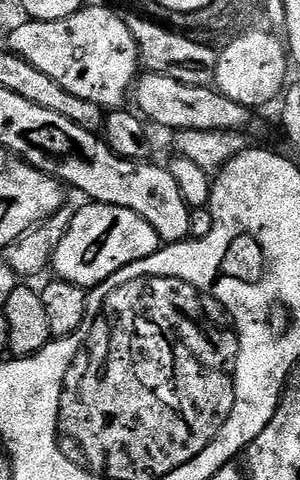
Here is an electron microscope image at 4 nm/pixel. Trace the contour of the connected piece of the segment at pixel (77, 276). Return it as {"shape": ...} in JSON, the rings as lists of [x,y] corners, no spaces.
{"shape":[[[84,203],[72,214],[72,222],[58,243],[58,251],[52,257],[51,268],[56,269],[55,276],[61,281],[69,281],[85,291],[92,291],[95,285],[103,286],[118,271],[127,265],[138,263],[150,255],[159,253],[162,242],[158,231],[142,219],[142,215],[134,215],[134,211],[126,211],[126,207],[117,205],[98,205]]]}

